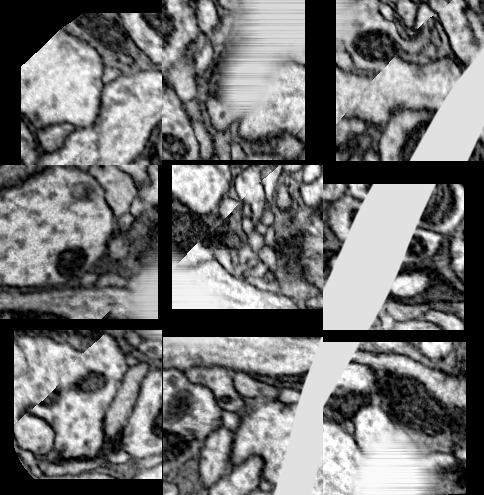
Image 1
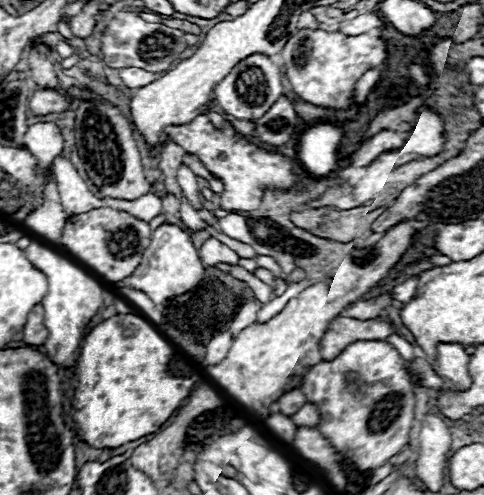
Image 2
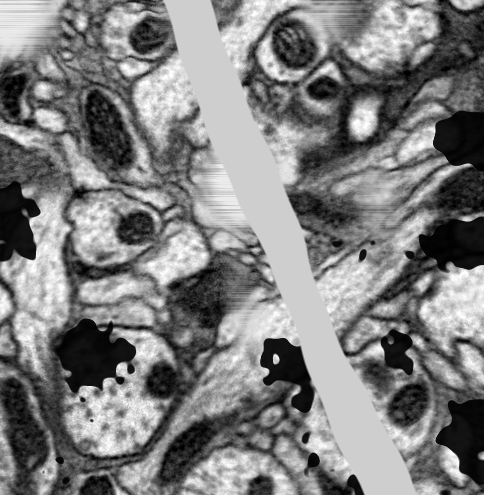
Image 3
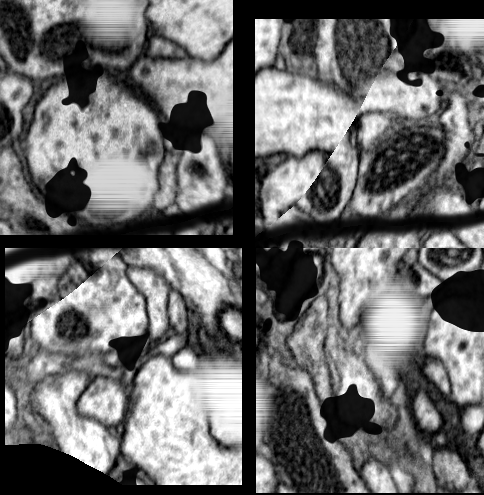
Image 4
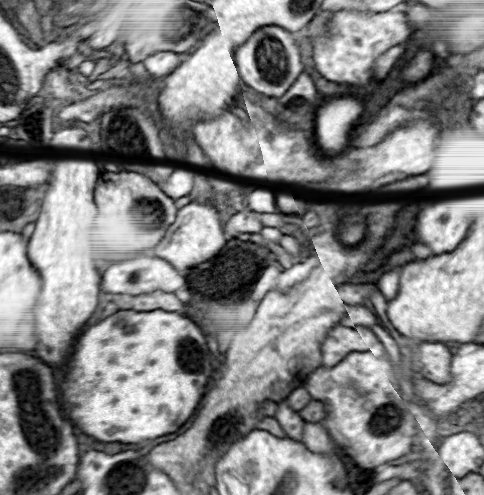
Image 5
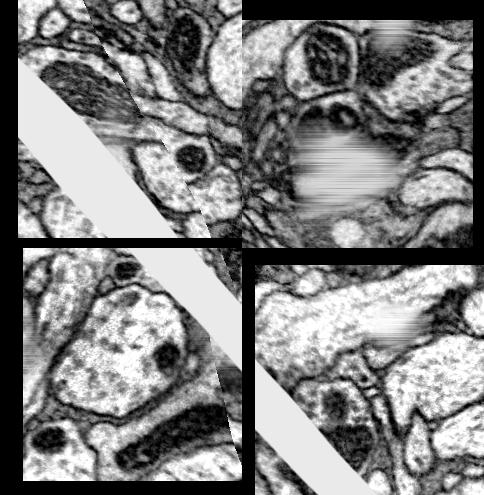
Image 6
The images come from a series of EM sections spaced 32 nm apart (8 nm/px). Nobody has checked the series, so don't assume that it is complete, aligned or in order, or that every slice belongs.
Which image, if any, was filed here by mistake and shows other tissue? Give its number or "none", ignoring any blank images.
none

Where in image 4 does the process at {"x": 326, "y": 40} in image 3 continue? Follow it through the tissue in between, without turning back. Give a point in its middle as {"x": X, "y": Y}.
{"x": 445, "y": 248}

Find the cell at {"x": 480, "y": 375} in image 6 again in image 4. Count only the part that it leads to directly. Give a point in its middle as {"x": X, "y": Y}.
{"x": 164, "y": 431}

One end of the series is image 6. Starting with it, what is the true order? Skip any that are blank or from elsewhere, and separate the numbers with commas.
6, 1, 3, 2, 5, 4

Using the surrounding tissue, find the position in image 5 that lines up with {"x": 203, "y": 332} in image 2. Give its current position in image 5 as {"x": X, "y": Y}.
{"x": 228, "y": 296}

